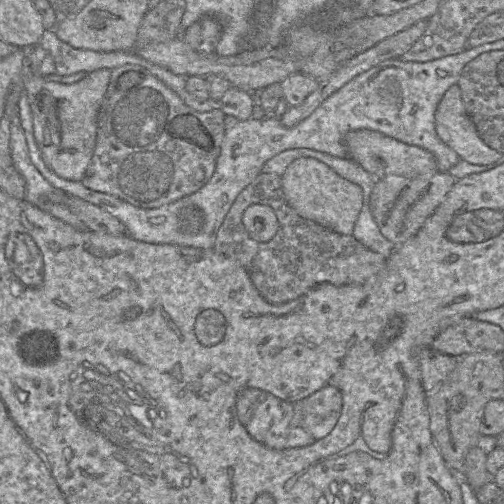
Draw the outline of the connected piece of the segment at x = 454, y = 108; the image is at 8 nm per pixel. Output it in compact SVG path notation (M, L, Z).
M452 85L444 94L435 112L438 137L458 156L474 165L489 165L502 154L490 148L479 136L475 124L466 112L460 87Z

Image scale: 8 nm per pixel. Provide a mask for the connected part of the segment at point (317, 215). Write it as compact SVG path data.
M313 158L294 160L281 176L281 184L288 205L300 217L339 234L352 235L363 205L360 186L340 177L326 164Z

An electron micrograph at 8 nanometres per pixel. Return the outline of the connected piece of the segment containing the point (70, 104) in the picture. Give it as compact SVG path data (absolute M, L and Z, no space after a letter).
M101 68L73 84L30 75L24 83L33 121L34 138L46 166L59 177L81 181L90 165L97 138L97 116L110 81L111 70Z

